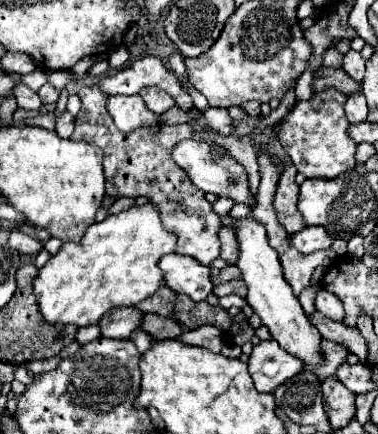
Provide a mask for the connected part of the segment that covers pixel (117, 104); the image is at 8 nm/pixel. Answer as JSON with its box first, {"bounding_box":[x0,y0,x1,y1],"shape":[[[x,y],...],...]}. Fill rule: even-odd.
{"bounding_box":[107,96,159,132],"shape":[[[109,96],[107,110],[121,132],[131,132],[141,126],[159,124],[159,116],[147,110],[141,96]]]}

